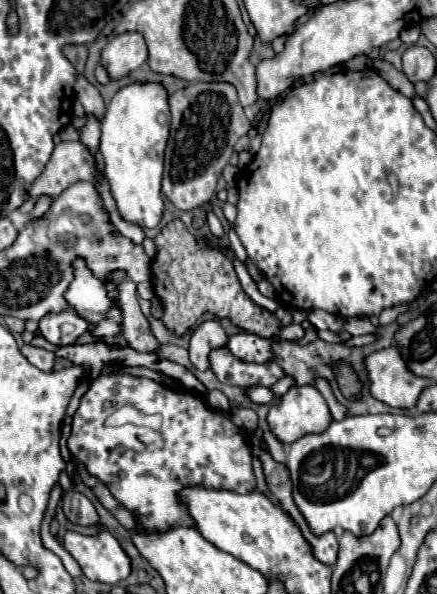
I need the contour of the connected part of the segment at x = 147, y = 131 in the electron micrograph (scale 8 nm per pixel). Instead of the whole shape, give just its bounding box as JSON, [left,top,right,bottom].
[100,82,170,228]

